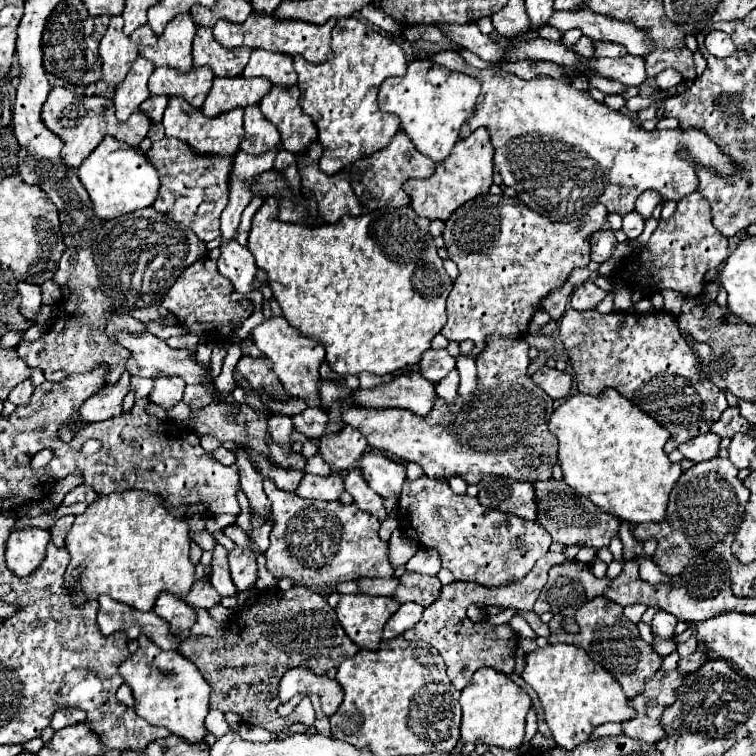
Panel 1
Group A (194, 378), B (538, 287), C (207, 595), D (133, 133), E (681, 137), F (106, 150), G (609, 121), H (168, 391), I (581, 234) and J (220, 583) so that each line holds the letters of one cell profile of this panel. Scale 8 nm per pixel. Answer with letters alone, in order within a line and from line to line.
A
B I
C
D
E G
F
H
J

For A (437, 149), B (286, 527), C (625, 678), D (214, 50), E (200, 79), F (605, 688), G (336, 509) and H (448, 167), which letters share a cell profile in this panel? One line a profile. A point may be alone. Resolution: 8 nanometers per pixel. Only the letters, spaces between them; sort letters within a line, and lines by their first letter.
A
B G
C
D
E
F
H

